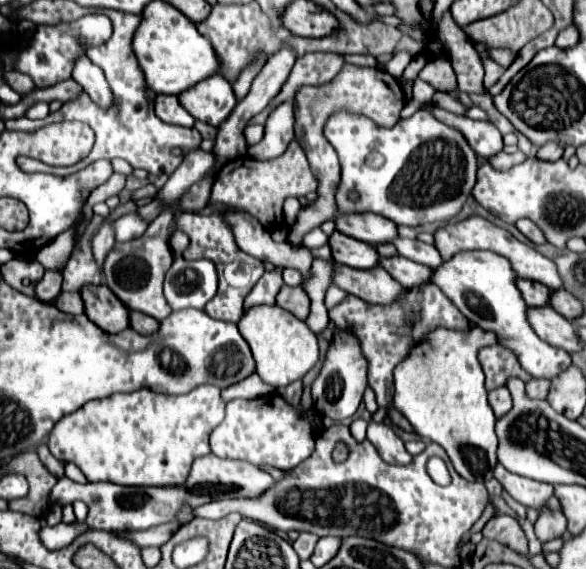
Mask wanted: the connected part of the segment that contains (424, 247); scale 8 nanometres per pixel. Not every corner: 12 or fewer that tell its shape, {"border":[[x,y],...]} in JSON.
{"border":[[395,239],[401,257],[435,269],[443,263],[433,245],[419,239]]}

